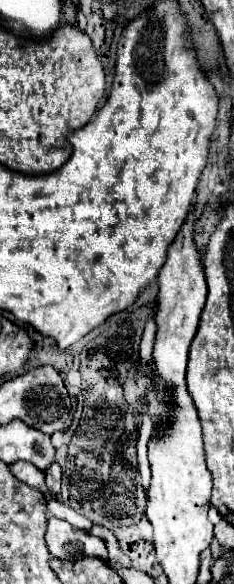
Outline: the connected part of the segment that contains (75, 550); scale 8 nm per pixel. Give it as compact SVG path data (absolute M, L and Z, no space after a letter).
M57 517L49 519L47 547L51 555L59 559L83 559L87 555L107 559L107 547L99 537L93 537L91 533Z

